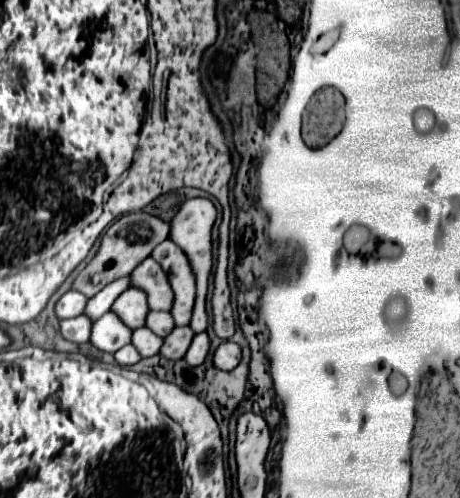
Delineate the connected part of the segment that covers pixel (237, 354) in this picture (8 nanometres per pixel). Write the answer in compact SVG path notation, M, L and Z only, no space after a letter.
M234 341L222 343L214 353L214 365L222 371L232 371L242 361L242 347Z

